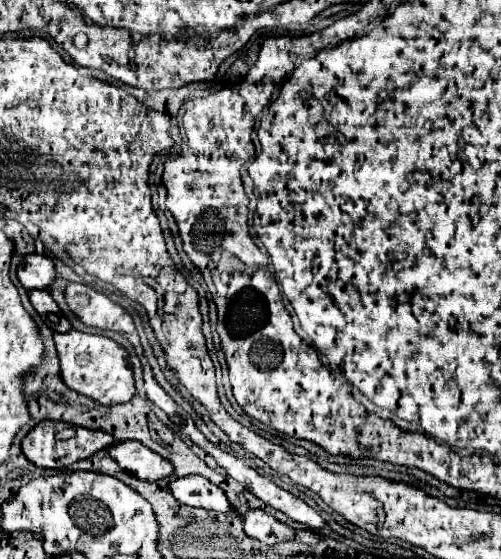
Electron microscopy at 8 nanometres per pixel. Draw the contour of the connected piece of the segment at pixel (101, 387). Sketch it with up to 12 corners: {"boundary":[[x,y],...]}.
{"boundary":[[55,332],[61,378],[103,406],[137,394],[115,340]]}

